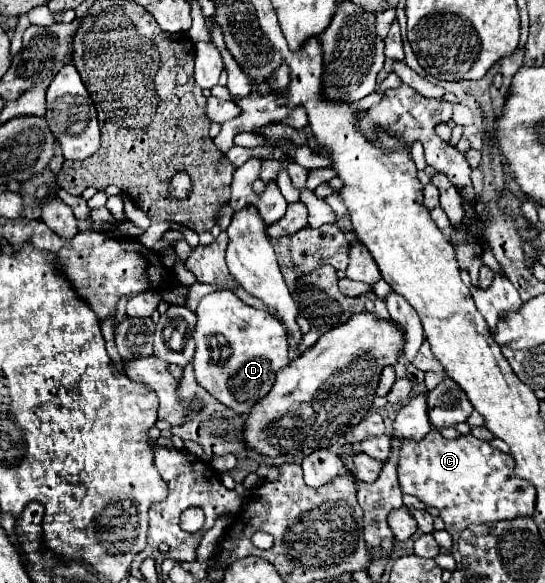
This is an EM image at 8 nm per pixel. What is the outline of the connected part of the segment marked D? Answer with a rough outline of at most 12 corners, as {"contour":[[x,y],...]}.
{"contour":[[229,290],[201,298],[195,380],[243,416],[289,364],[287,332]]}

